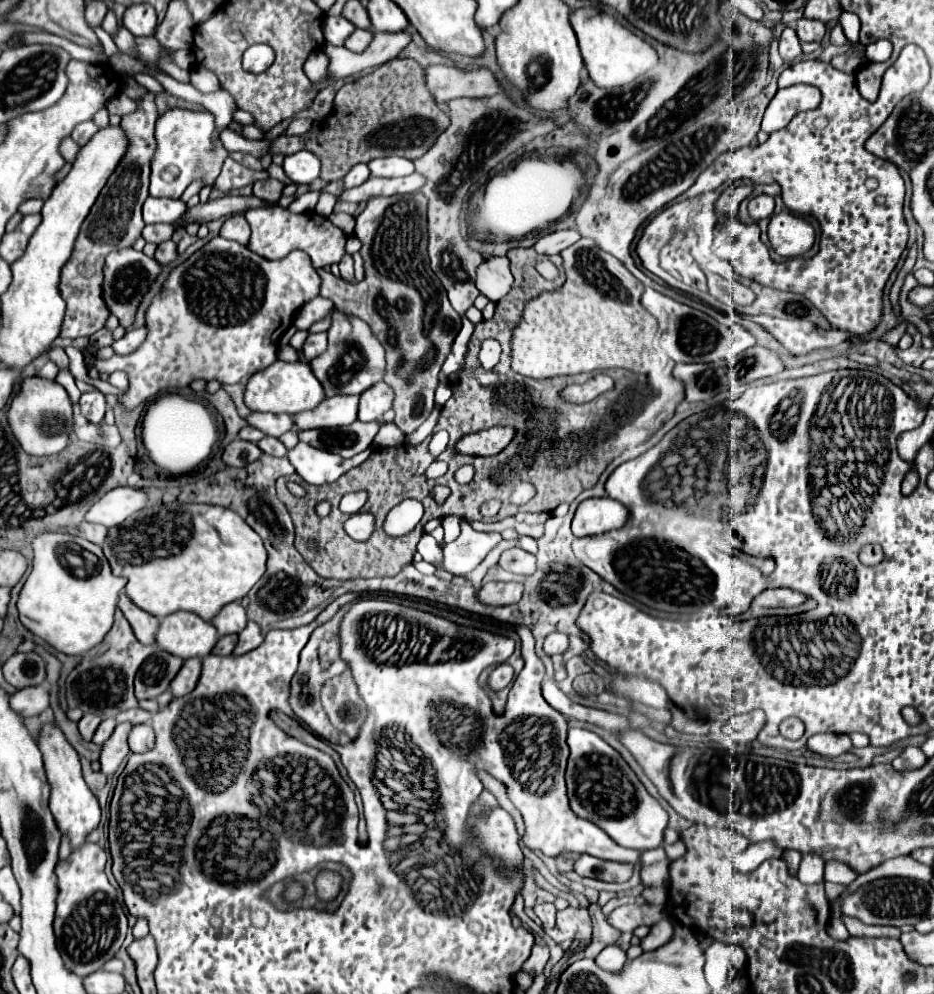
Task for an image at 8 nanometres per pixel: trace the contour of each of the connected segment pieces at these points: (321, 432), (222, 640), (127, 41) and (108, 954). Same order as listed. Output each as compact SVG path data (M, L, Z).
M355 421L351 425L343 425L343 427L329 427L329 429L305 429L299 431L299 439L303 443L309 443L311 447L335 453L339 457L353 457L361 451L365 451L377 431L379 431L379 423L361 423Z
M225 635L225 637L219 637L219 641L217 641L217 645L213 647L211 653L215 653L215 655L231 655L235 645L237 645L237 635Z
M119 25L113 41L121 52L138 59L137 51L135 51L134 36L123 25Z
M85 843L55 867L59 887L55 935L65 967L91 967L91 973L101 969L115 957L127 935L127 915L117 901L117 889L105 875L105 861L107 855L99 845Z

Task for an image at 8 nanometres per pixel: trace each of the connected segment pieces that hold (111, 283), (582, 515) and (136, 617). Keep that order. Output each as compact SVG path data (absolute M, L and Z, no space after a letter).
M125 247L125 249L115 249L107 255L107 273L103 267L103 301L107 305L107 309L119 319L119 325L129 329L133 325L137 307L141 297L147 293L151 281L159 275L161 265L153 259L147 257L143 251L135 251L133 247Z
M601 497L601 499L585 499L579 503L571 529L575 537L601 535L613 529L621 529L627 523L629 511L623 503Z
M125 593L119 595L119 609L127 617L127 621L131 623L135 637L143 645L153 645L155 643L155 633L159 629L159 619L153 617L151 613L147 613L147 611L139 609Z

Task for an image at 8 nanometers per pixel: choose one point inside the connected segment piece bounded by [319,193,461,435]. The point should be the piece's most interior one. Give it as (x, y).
(404, 303)

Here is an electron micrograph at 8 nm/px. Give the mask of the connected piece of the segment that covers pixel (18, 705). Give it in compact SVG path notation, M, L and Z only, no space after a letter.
M43 685L33 689L21 689L11 695L9 703L13 711L17 711L21 717L41 715L49 707L49 691Z

